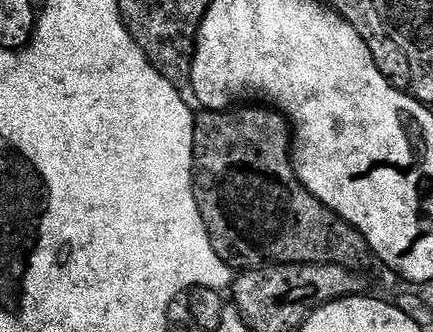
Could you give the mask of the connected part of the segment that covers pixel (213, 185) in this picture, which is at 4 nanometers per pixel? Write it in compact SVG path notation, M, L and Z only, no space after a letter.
M239 106L234 110L224 110L222 112L200 111L195 117L196 133L215 132L211 136L211 145L207 148L207 153L198 157L195 166L195 201L199 207L201 218L205 222L205 230L213 242L213 250L217 250L220 258L230 264L232 269L246 270L248 268L262 268L272 264L336 264L342 268L352 270L358 269L358 264L363 264L368 259L372 259L371 248L365 242L365 238L349 222L345 222L337 213L328 208L317 199L314 194L303 187L302 182L297 178L293 163L293 133L289 127L286 116L267 106Z

